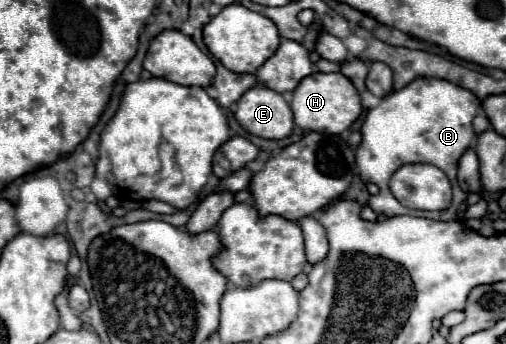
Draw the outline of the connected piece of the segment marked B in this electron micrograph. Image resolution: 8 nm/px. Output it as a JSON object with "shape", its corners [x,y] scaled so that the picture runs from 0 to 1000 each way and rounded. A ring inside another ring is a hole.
{"shape":[[[820,230],[792,265],[777,265],[757,282],[741,317],[725,323],[725,340],[713,369],[713,416],[706,427],[706,491],[709,515],[721,532],[741,532],[749,567],[729,578],[729,602],[749,625],[824,625],[868,642],[903,637],[903,602],[923,578],[903,532],[903,474],[907,456],[931,427],[939,404],[935,346],[951,311],[951,294],[923,259],[895,247],[875,230]],[[796,474],[852,474],[879,497],[895,538],[895,590],[883,613],[820,613],[796,602],[769,555],[769,515]]]}

